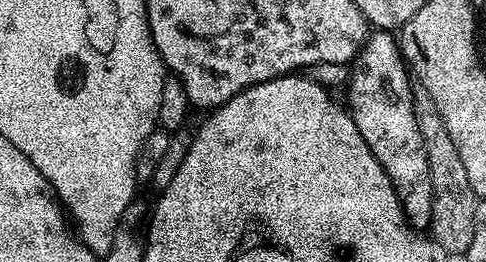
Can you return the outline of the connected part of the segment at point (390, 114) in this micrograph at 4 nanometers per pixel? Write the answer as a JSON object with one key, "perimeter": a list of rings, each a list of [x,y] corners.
{"perimeter":[[[378,30],[370,34],[365,40],[365,46],[361,48],[361,54],[357,56],[351,67],[347,84],[347,91],[349,91],[347,110],[353,116],[355,129],[359,129],[359,137],[367,141],[371,153],[379,161],[379,165],[383,165],[387,177],[393,182],[401,204],[405,207],[405,213],[409,216],[409,222],[418,229],[425,229],[433,222],[433,190],[431,169],[427,165],[427,149],[423,145],[423,133],[419,131],[419,121],[415,119],[413,88],[411,72],[401,53],[398,40],[388,31]]]}

